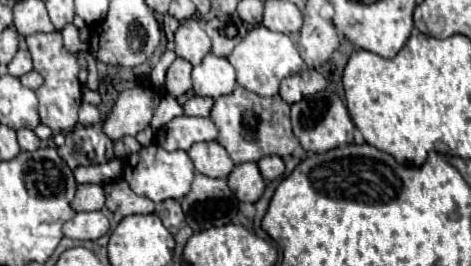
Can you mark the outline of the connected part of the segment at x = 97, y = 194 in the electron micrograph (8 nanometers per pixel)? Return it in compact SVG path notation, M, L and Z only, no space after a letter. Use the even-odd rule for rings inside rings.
M77 185L77 195L71 203L75 211L99 211L105 207L105 193L101 185Z

